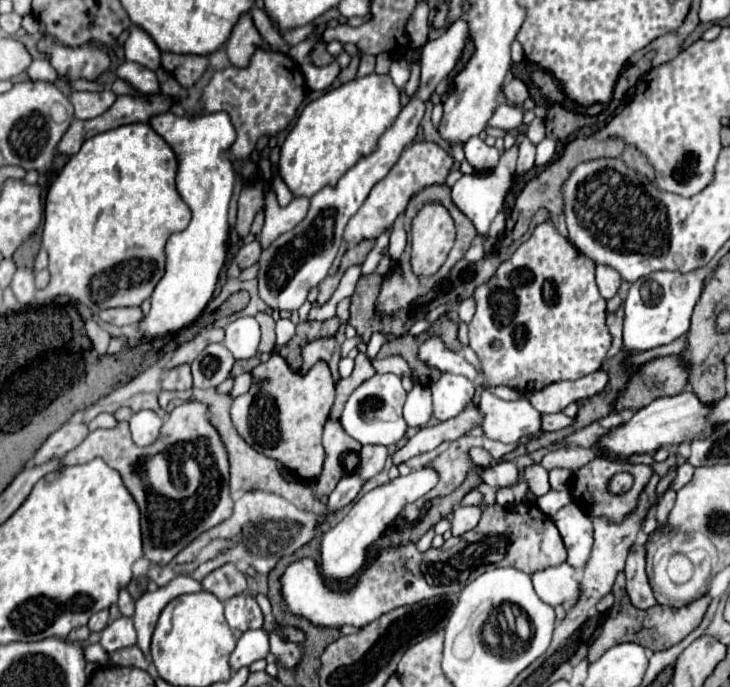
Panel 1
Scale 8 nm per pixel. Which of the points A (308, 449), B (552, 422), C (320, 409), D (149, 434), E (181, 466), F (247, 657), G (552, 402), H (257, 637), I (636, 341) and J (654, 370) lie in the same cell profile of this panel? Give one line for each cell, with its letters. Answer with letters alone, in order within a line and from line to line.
A C
B
D
E
F H
G
I
J

